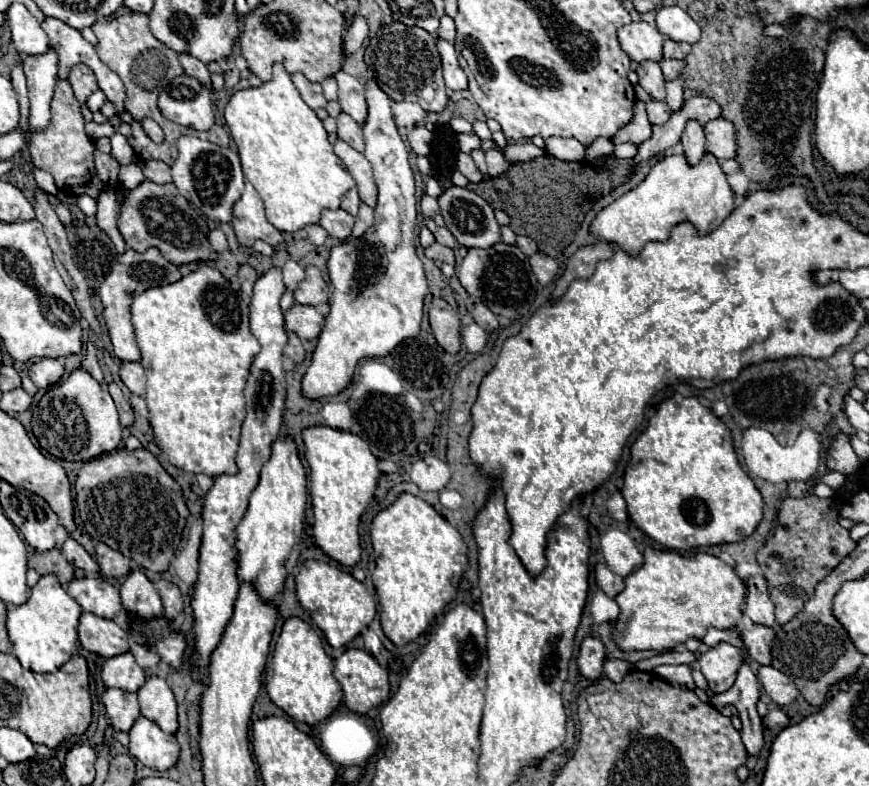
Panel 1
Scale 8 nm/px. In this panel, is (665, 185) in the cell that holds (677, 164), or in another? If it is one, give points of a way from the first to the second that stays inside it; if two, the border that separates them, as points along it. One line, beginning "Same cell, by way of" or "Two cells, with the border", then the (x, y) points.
Same cell, by way of (673, 175)

